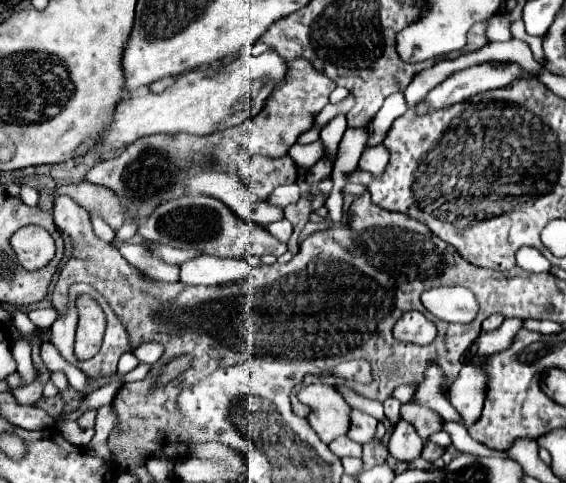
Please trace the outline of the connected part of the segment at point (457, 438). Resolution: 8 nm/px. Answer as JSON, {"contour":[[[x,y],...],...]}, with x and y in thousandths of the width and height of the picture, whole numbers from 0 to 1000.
{"contour":[[[786,874],[783,878],[783,890],[797,899],[797,911],[800,911],[800,923],[822,940],[836,940],[836,944],[889,944],[889,948],[899,948],[892,936],[882,936],[882,932],[871,932],[871,928],[860,928],[853,919],[846,919],[843,911],[836,911],[825,894],[825,886],[818,878],[807,878],[807,874]]]}

